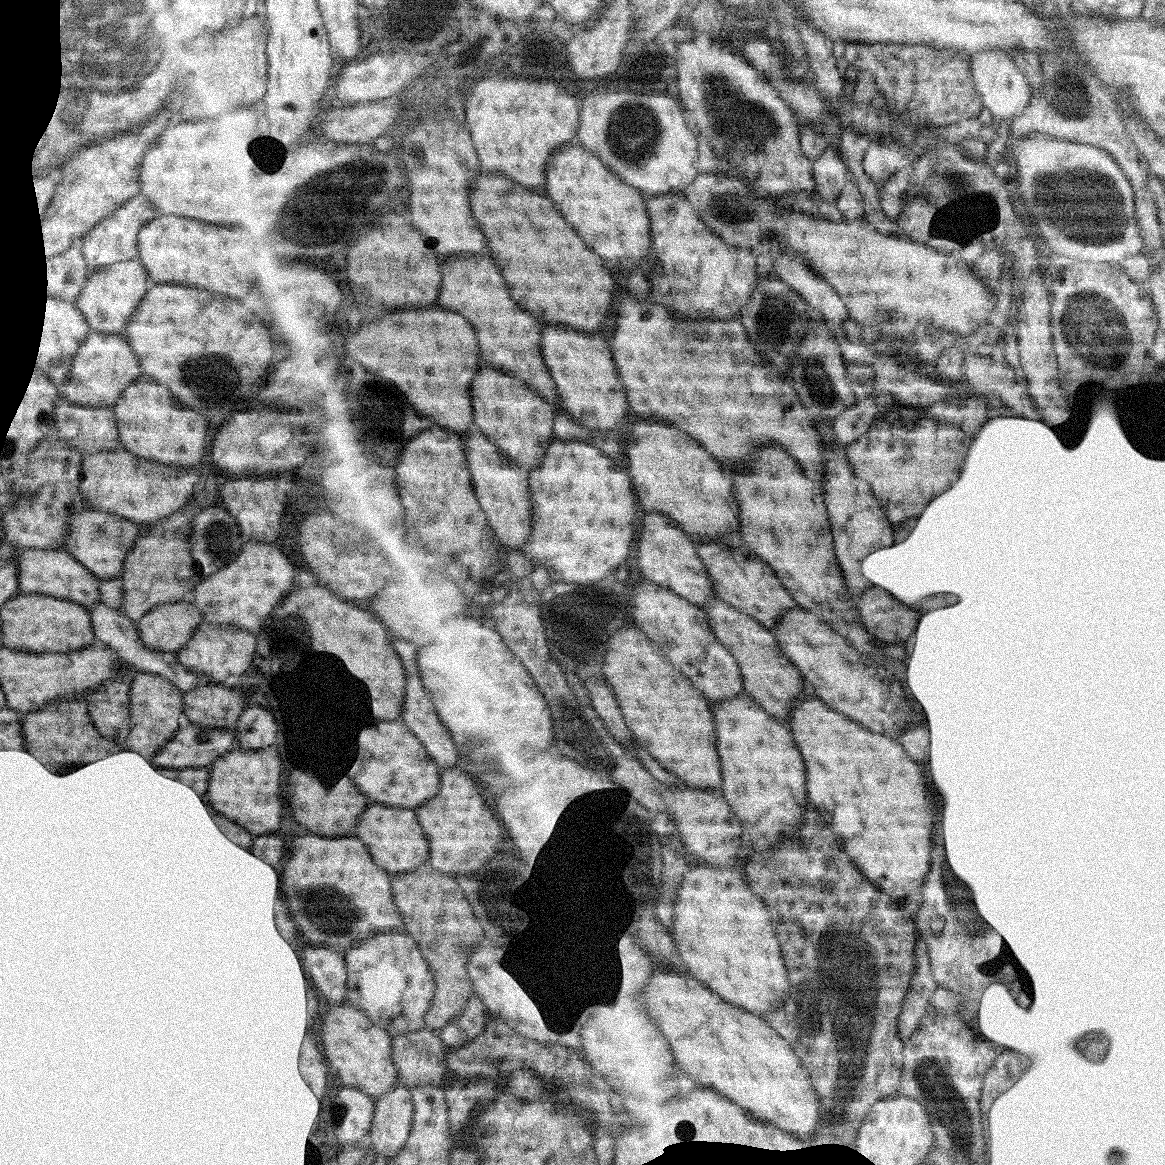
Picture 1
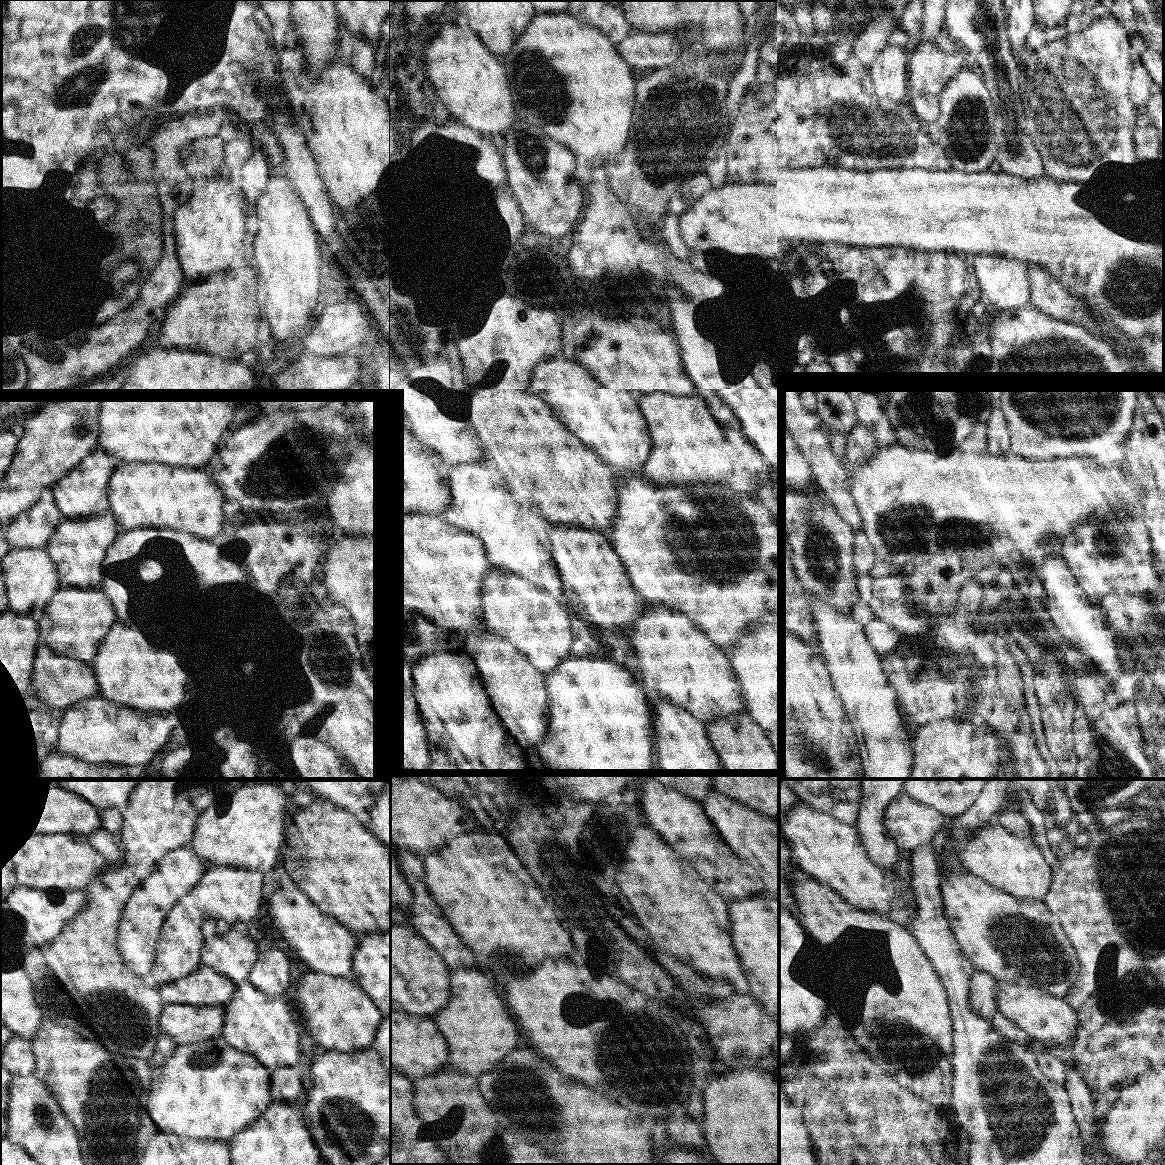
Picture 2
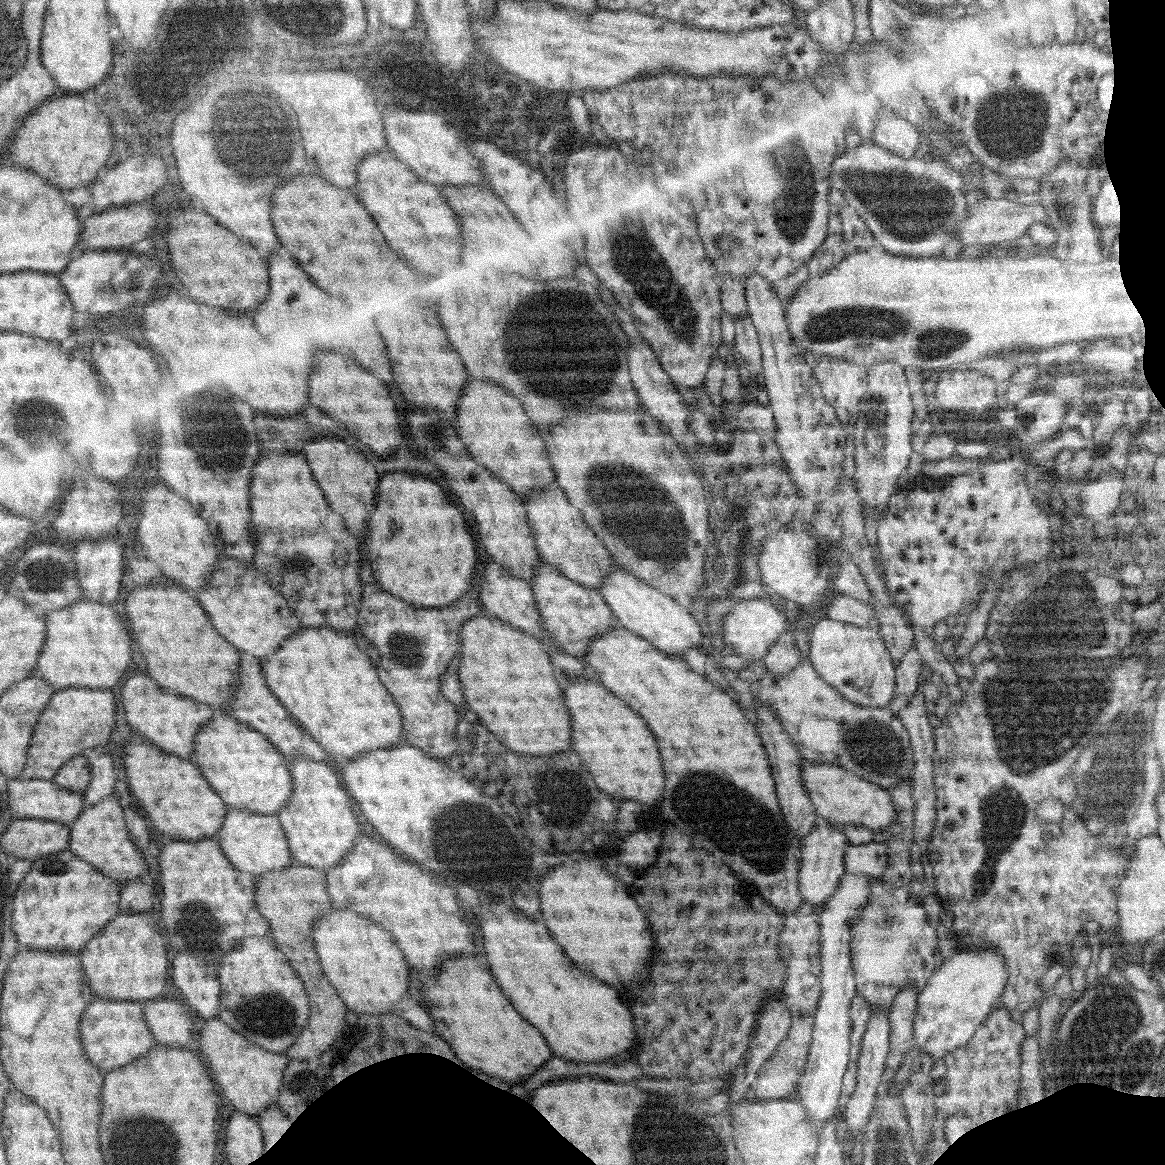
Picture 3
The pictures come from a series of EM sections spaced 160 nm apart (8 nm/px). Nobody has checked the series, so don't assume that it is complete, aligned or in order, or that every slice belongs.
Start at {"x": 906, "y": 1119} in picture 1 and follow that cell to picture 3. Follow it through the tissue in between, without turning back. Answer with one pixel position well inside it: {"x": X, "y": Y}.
{"x": 776, "y": 1142}

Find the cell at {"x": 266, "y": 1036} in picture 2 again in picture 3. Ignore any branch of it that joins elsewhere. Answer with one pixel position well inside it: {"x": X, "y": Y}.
{"x": 100, "y": 835}

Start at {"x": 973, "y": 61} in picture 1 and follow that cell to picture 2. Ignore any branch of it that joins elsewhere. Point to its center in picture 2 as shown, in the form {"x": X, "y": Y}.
{"x": 1005, "y": 281}

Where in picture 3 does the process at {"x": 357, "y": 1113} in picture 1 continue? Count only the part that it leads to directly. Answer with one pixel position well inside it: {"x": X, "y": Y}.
{"x": 245, "y": 1142}

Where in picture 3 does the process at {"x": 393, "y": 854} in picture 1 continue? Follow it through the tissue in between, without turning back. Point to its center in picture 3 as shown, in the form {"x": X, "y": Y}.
{"x": 256, "y": 844}

